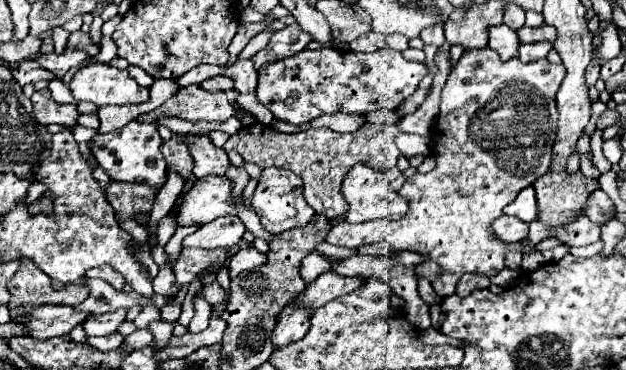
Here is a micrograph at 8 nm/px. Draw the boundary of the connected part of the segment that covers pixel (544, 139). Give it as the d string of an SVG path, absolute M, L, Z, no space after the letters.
M479 48L479 50L465 50L459 62L453 66L443 92L441 92L441 112L435 122L435 146L433 156L437 166L427 174L415 174L405 180L399 194L409 202L409 212L399 222L383 222L383 220L369 220L363 224L349 224L339 220L327 234L325 242L335 246L357 248L363 244L373 244L385 240L393 250L409 250L423 256L429 256L439 264L439 276L431 282L437 296L445 298L455 294L457 282L463 274L485 274L495 276L505 268L503 258L509 250L523 252L525 248L535 246L548 238L559 238L567 246L587 246L599 240L601 226L593 224L589 218L577 218L567 226L549 228L543 222L529 224L528 237L515 246L505 246L491 228L491 222L503 214L503 208L515 200L515 196L525 188L531 186L541 174L549 170L551 164L551 148L555 142L557 132L557 108L555 108L555 94L563 82L565 66L551 64L549 60L537 60L523 64L519 58L511 58L507 62L499 60L493 50Z

